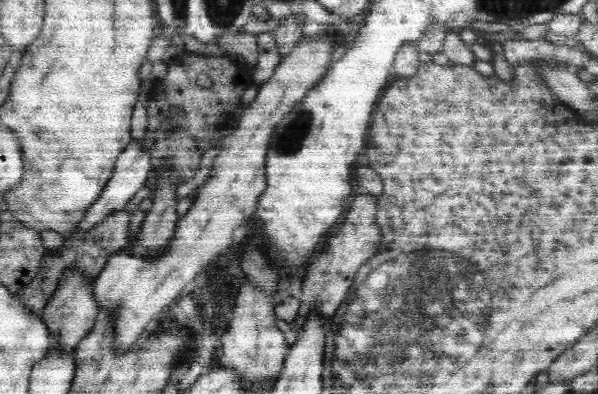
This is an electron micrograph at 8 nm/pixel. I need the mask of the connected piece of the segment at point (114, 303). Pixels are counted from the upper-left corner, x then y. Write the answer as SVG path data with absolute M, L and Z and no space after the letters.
M302 36L292 52L289 52L278 63L274 74L264 84L259 85L257 97L237 119L238 124L233 133L223 138L222 148L213 161L213 169L208 180L199 188L198 198L188 213L176 224L175 234L164 254L160 254L158 258L152 258L152 260L135 258L123 253L109 258L105 268L94 281L94 297L99 305L99 310L106 314L117 313L115 316L115 352L128 352L128 348L132 348L132 344L140 339L144 332L147 332L147 327L151 324L150 320L158 318L164 308L171 306L187 289L192 287L195 281L197 282L197 279L203 276L209 263L230 247L234 230L239 226L244 226L247 212L257 205L262 192L266 190L266 151L270 144L270 137L275 133L274 129L292 110L294 104L305 98L307 92L326 76L332 66L330 61L332 52L332 46L326 37L307 38L307 36Z

